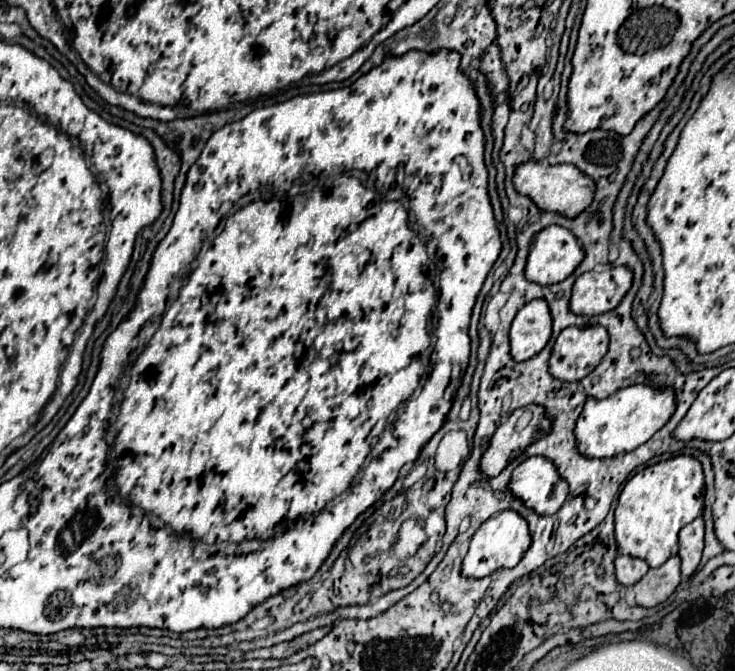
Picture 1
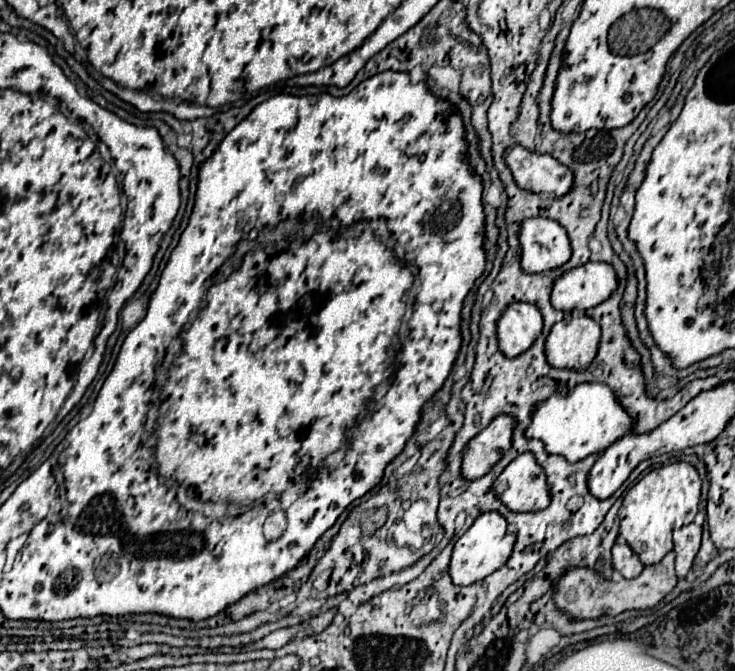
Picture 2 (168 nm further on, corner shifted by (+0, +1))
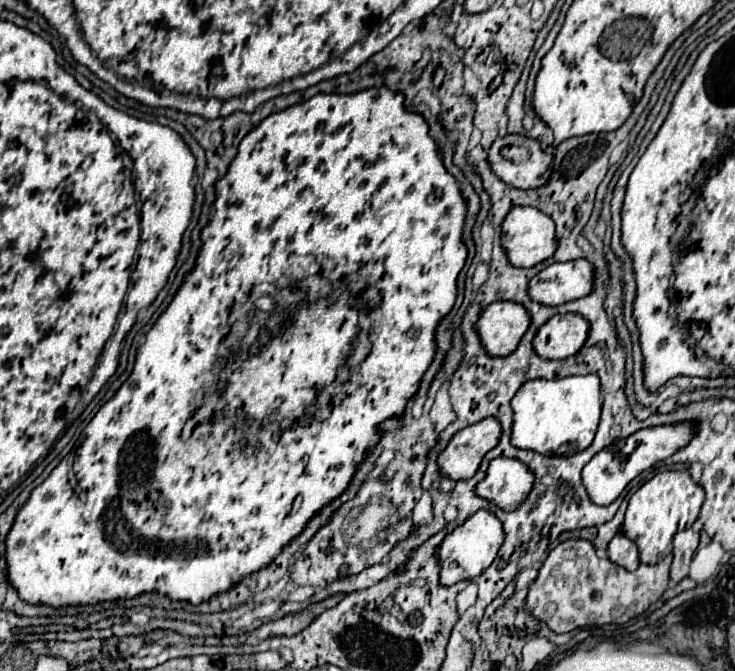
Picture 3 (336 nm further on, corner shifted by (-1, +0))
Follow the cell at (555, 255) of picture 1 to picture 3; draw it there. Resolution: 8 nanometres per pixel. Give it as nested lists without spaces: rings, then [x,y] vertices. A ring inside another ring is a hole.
[[[513,207],[503,221],[501,243],[509,255],[509,261],[515,267],[535,267],[541,261],[547,261],[557,251],[557,237],[553,219],[533,207]]]

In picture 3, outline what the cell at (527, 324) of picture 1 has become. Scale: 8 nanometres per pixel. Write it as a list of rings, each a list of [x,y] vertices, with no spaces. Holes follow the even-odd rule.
[[[495,301],[483,309],[477,331],[483,347],[493,357],[511,355],[531,325],[529,311],[515,301]]]

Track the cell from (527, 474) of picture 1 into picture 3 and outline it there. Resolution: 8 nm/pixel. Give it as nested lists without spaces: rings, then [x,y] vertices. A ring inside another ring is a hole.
[[[493,459],[487,477],[477,485],[477,495],[503,511],[519,509],[535,483],[533,471],[519,459]]]

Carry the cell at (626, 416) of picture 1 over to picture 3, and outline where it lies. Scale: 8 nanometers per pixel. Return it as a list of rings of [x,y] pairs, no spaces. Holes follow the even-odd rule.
[[[597,375],[563,377],[563,379],[533,379],[521,385],[511,401],[513,405],[513,435],[511,443],[519,449],[533,449],[541,455],[575,455],[585,451],[595,437],[601,419],[601,387]]]

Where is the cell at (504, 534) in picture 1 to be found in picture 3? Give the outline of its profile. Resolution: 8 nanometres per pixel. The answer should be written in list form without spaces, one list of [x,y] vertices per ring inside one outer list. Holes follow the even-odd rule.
[[[481,509],[475,515],[471,515],[451,535],[445,535],[443,543],[437,549],[437,557],[441,561],[441,573],[439,573],[441,585],[455,585],[459,581],[469,581],[479,577],[481,571],[485,571],[493,563],[503,541],[505,541],[503,525],[491,511]]]

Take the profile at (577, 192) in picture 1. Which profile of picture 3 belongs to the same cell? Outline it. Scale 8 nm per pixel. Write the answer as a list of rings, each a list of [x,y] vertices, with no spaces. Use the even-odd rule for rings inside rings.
[[[505,135],[499,137],[491,149],[489,149],[489,163],[493,173],[505,181],[511,187],[517,189],[537,189],[543,187],[549,181],[551,175],[551,167],[553,167],[553,155],[545,153],[539,143],[531,137],[525,135]],[[505,145],[523,145],[529,151],[529,159],[521,161],[521,163],[513,163],[507,161],[501,155],[501,149]]]

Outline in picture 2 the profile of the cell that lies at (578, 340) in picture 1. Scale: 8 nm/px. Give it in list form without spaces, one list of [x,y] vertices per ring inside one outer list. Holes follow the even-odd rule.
[[[572,314],[556,322],[546,340],[546,358],[554,368],[584,370],[596,356],[600,326],[586,314]]]

